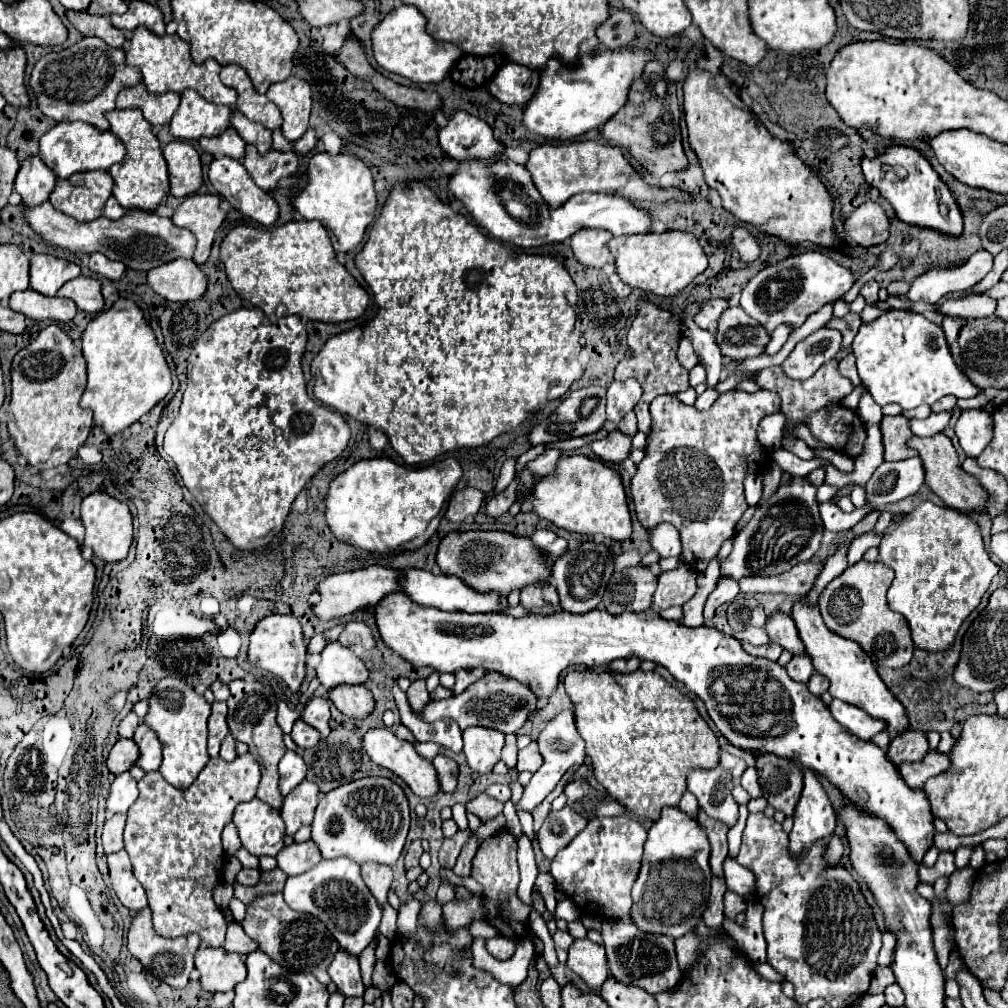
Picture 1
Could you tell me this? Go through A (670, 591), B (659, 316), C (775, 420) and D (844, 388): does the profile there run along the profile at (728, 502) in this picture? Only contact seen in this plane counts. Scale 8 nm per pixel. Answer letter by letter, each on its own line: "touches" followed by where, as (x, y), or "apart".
A: touches (690, 567)
B: touches (649, 410)
C: touches (757, 433)
D: touches (777, 395)

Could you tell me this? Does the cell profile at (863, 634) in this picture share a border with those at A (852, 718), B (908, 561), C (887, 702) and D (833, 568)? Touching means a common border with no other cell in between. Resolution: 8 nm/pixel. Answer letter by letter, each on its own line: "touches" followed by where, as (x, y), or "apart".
A: apart
B: touches (891, 608)
C: touches (845, 637)
D: touches (829, 582)

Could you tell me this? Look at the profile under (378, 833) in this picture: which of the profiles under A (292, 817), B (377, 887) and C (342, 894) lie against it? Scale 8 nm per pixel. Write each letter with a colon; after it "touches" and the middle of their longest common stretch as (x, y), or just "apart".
A: touches (315, 809)
B: touches (376, 863)
C: touches (345, 857)

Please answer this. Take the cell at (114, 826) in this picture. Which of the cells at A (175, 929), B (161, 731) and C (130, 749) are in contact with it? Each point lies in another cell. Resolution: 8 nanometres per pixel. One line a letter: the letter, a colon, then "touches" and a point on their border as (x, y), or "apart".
A: touches (123, 832)
B: apart
C: apart

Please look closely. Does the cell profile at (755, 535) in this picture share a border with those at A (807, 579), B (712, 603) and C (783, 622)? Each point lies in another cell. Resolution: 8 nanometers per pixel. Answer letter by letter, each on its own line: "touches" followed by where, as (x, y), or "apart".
A: touches (776, 573)
B: touches (730, 576)
C: apart

